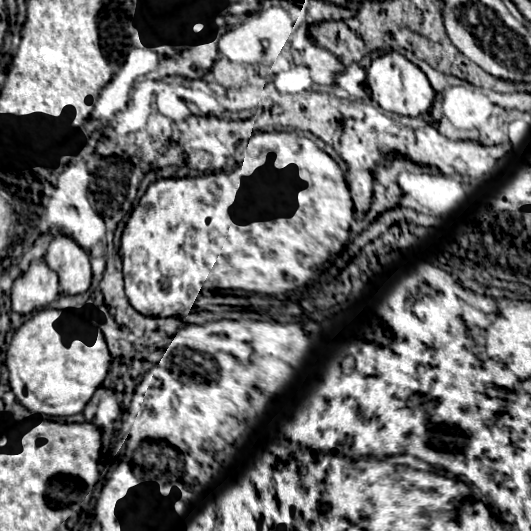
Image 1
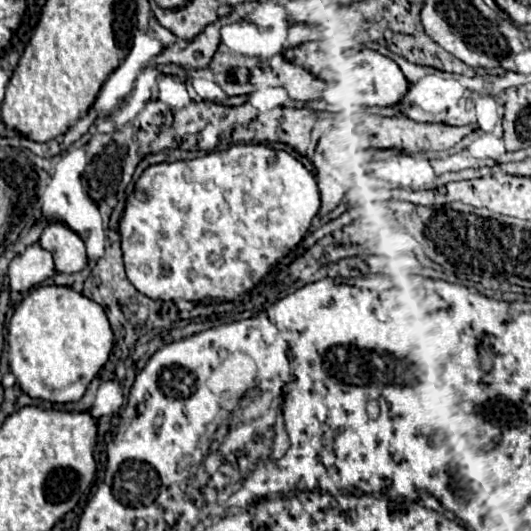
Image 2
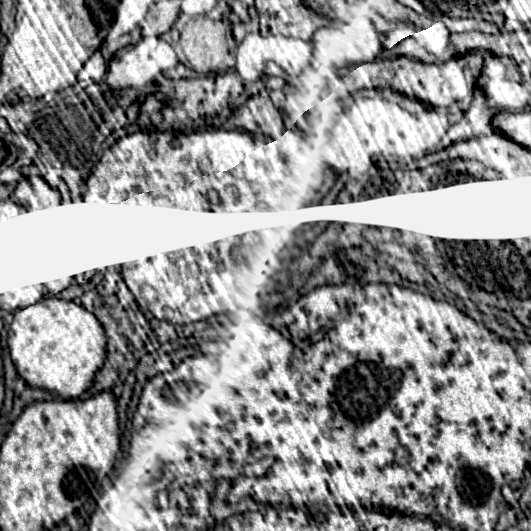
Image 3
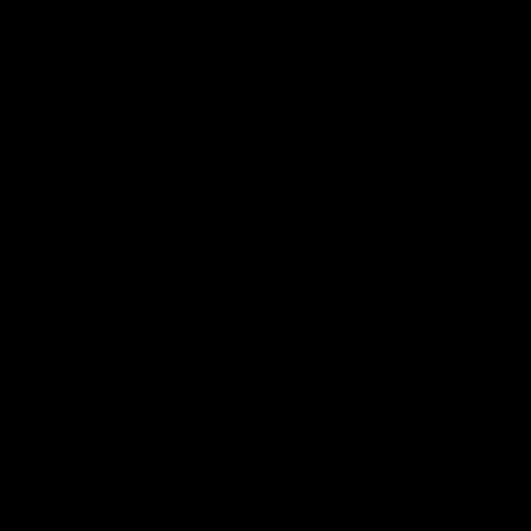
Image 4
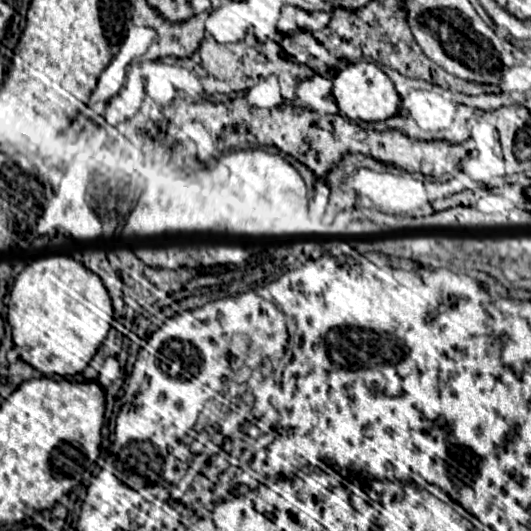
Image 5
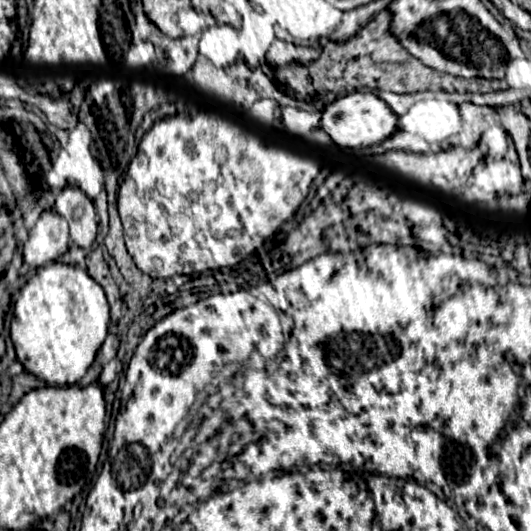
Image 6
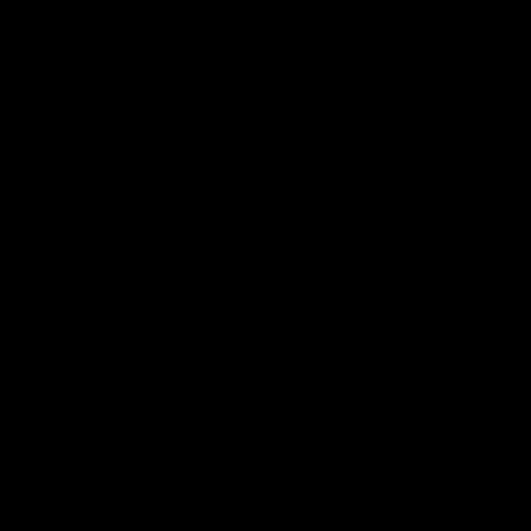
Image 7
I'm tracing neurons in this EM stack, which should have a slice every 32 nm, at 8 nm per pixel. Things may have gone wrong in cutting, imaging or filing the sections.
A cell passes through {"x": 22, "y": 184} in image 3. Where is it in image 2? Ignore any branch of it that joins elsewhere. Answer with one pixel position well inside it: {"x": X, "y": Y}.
{"x": 69, "y": 250}

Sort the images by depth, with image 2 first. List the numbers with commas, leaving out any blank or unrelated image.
2, 1, 5, 6, 3

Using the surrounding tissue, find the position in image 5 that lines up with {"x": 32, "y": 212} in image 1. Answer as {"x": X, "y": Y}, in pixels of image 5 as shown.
{"x": 31, "y": 217}

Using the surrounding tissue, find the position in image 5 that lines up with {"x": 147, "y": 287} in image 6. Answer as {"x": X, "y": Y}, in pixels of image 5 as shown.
{"x": 149, "y": 282}

